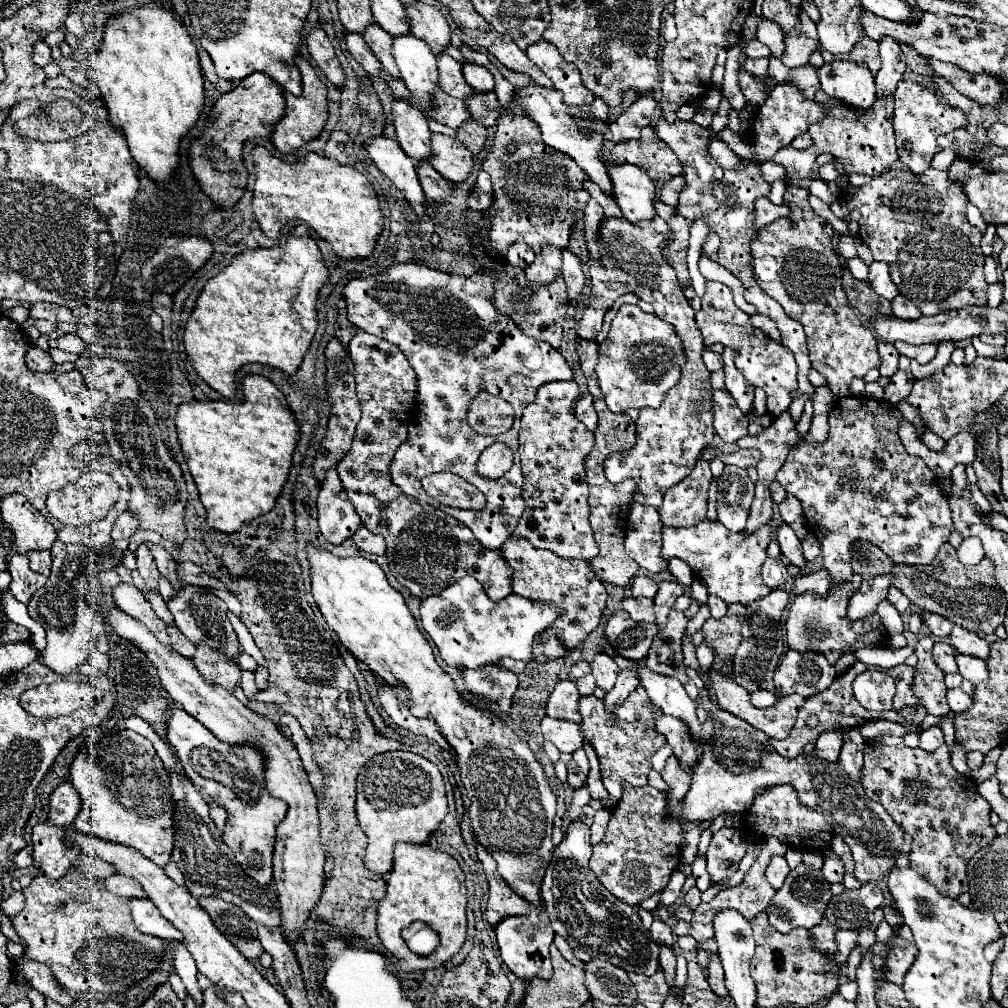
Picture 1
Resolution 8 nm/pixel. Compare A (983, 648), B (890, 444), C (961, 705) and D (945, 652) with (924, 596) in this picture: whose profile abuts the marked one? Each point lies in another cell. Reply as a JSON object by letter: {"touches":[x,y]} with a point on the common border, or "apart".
{"A":{"touches":[966,628]},"B":{"touches":[901,564]},"C":"apart","D":"apart"}

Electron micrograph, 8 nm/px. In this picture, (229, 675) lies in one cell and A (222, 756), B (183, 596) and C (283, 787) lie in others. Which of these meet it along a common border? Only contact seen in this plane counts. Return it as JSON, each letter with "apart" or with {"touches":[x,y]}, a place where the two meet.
{"A":"apart","B":{"touches":[217,650]},"C":{"touches":[207,679]}}

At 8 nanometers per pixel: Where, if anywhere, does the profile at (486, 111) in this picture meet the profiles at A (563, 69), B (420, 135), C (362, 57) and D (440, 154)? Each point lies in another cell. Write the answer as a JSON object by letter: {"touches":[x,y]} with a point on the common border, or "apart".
{"A":"apart","B":"apart","C":"apart","D":"apart"}

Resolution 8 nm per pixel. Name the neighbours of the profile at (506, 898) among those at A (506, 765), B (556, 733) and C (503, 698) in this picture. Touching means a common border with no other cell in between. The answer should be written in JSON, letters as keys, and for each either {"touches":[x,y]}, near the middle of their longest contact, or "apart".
{"A":{"touches":[500,874]},"B":"apart","C":"apart"}

